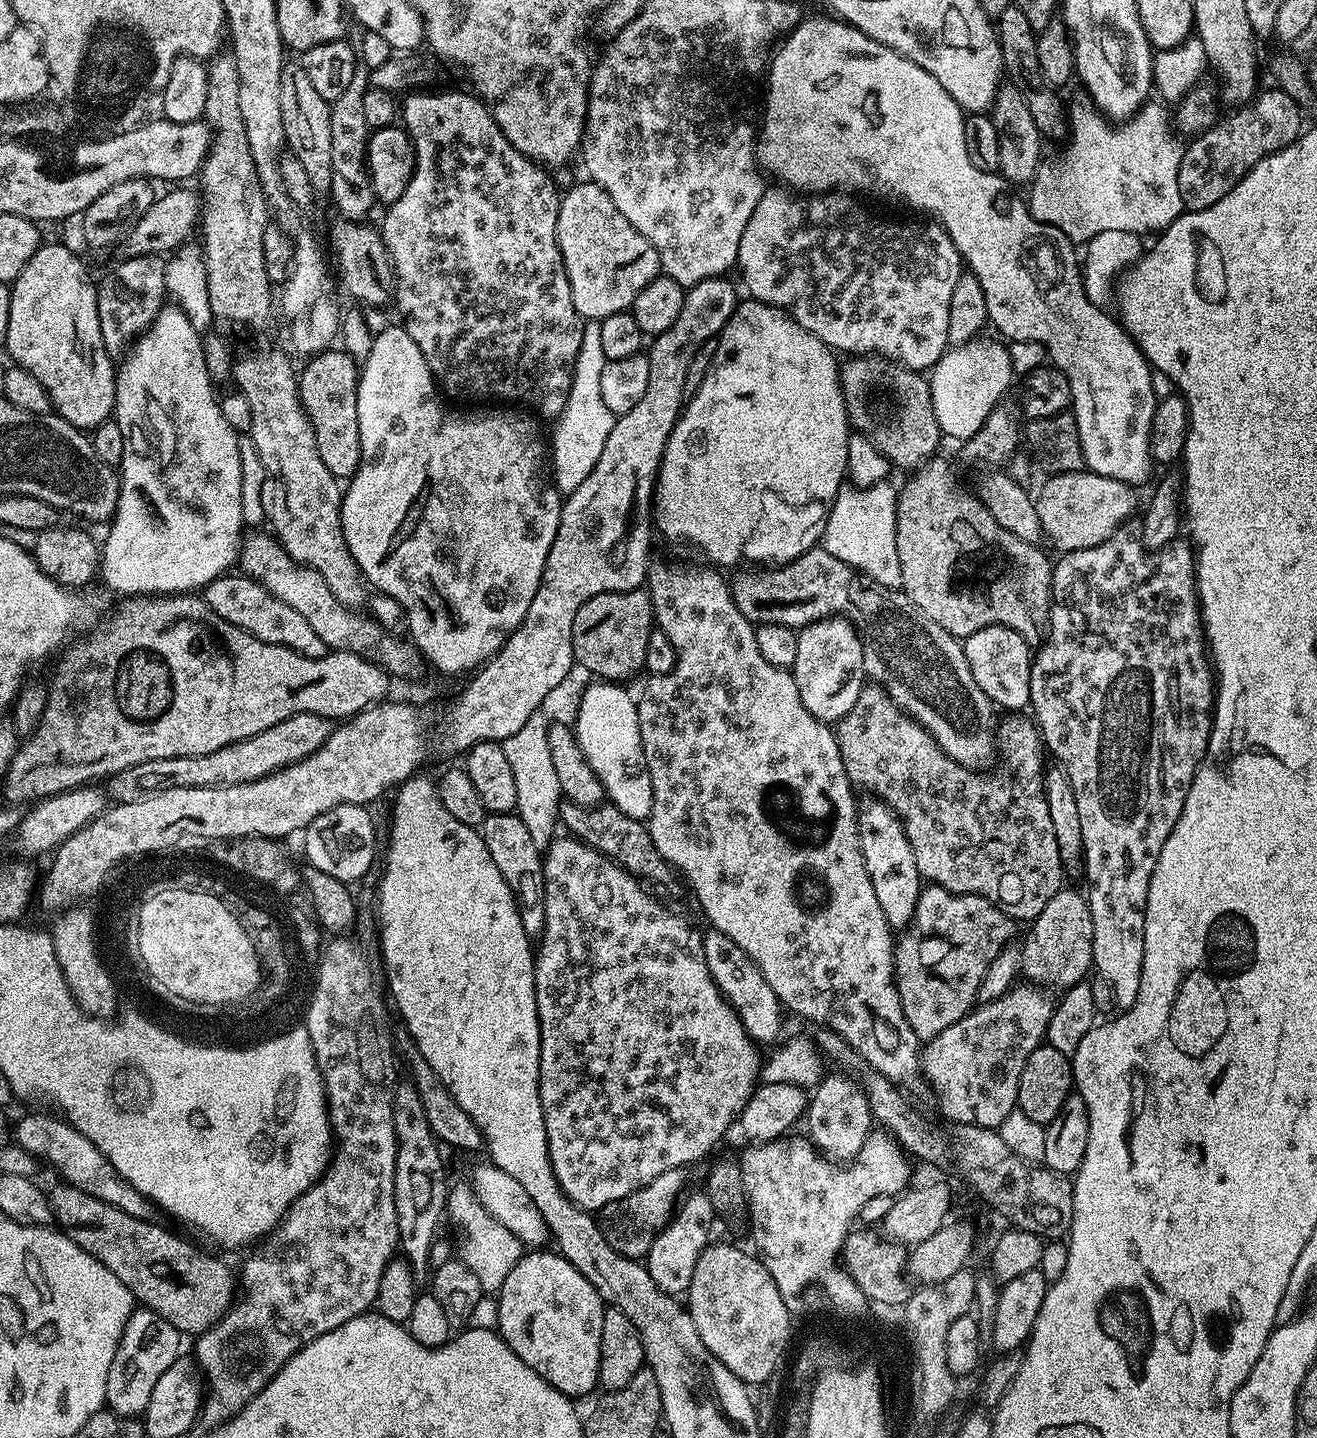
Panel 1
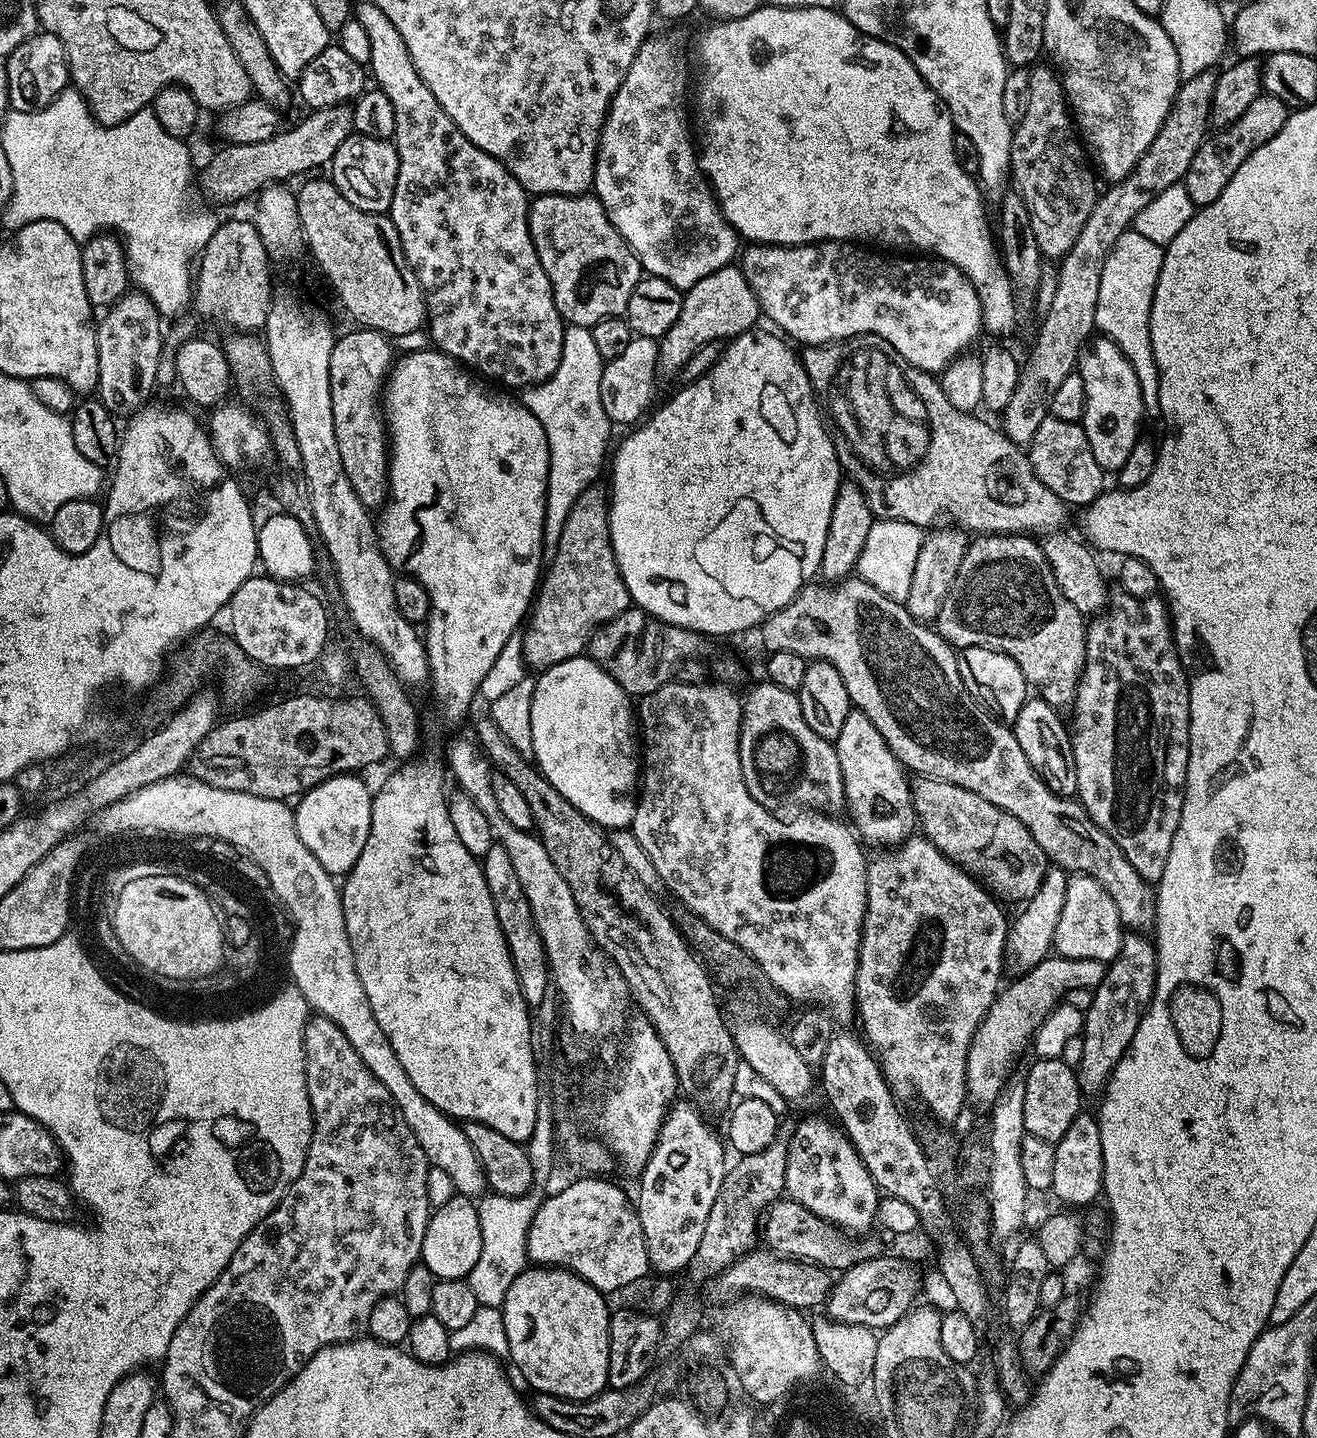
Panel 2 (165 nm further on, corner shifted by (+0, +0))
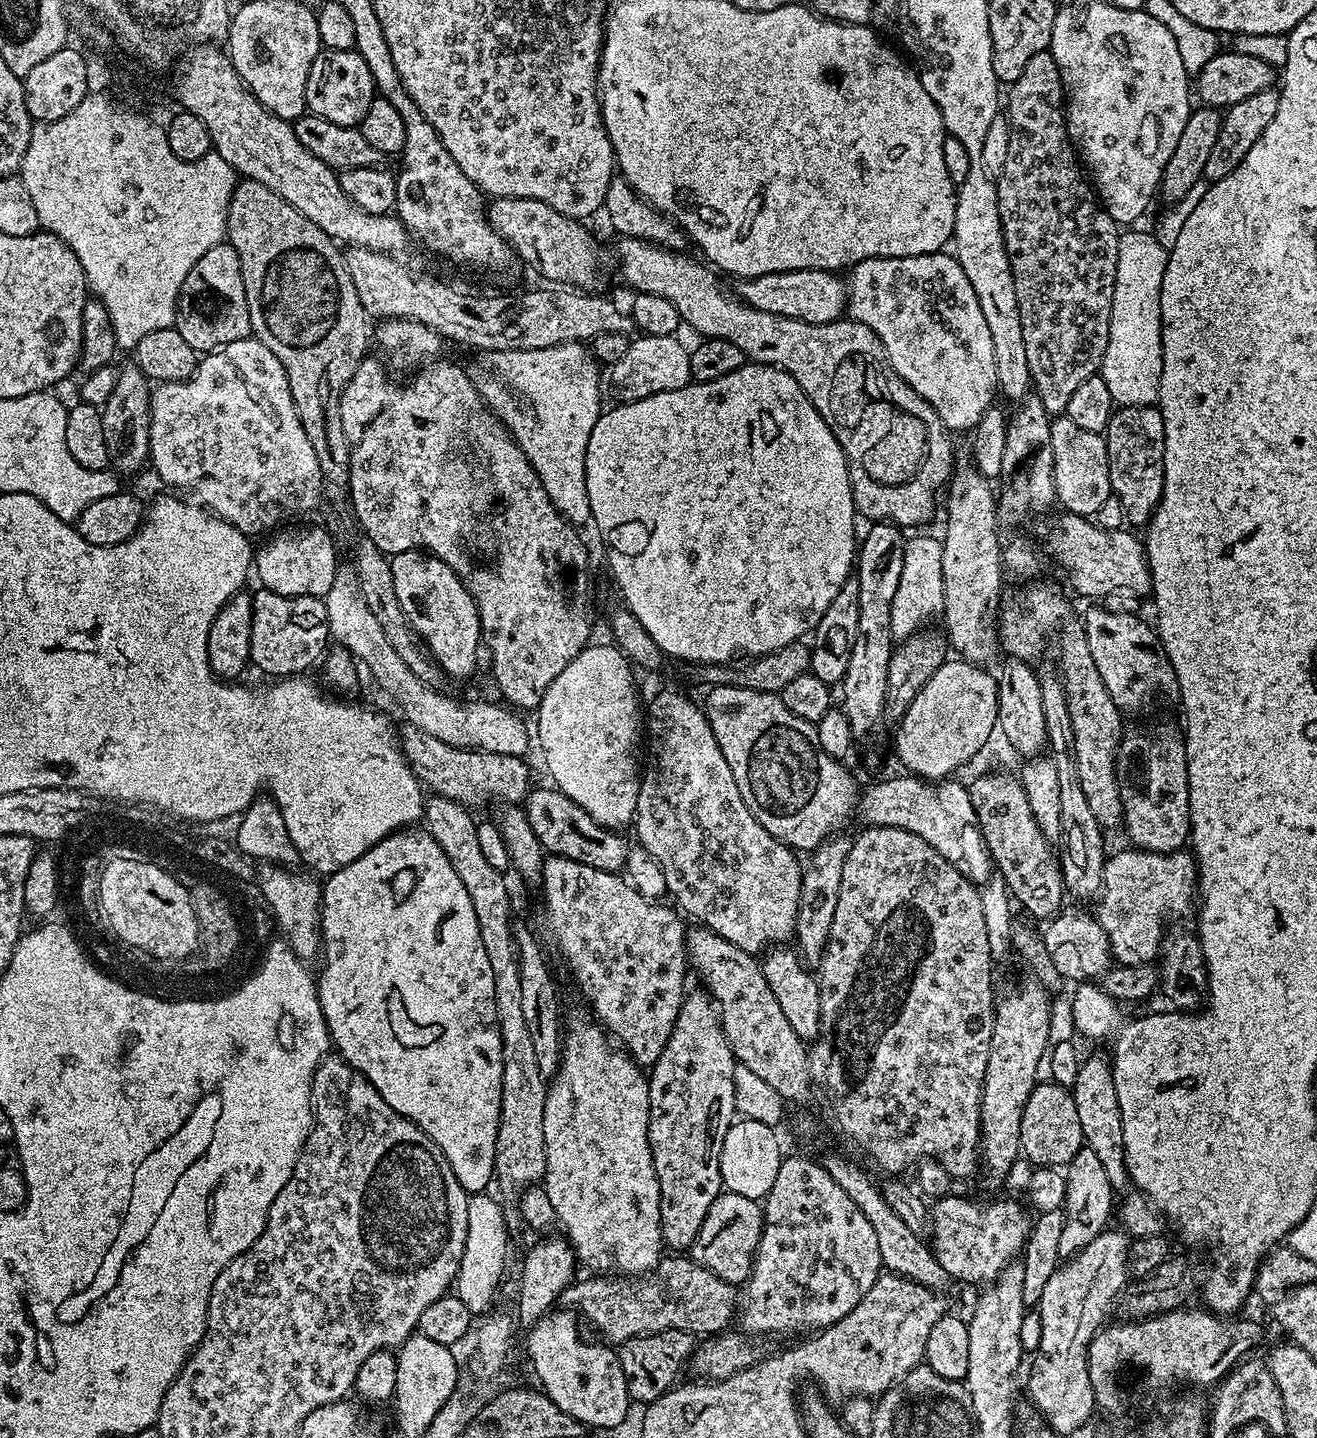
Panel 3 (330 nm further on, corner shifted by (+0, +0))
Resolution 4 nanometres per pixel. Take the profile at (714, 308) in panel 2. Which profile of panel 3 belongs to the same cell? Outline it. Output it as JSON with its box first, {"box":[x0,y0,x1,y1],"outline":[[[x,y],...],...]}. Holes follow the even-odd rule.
{"box":[742,268,848,324],"outline":[[[807,268],[793,272],[762,274],[743,281],[742,299],[751,308],[766,310],[779,316],[793,316],[808,324],[829,324],[831,320],[841,319],[848,306],[848,286],[840,280],[835,271],[822,268]]]}

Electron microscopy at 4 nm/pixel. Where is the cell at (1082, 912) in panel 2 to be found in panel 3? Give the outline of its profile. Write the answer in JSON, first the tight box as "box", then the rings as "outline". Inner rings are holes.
{"box":[1094,850,1197,964],"outline":[[[1188,850],[1178,852],[1116,852],[1107,857],[1104,862],[1104,873],[1101,878],[1101,888],[1095,901],[1094,917],[1105,931],[1109,939],[1111,959],[1116,964],[1151,964],[1160,955],[1160,941],[1166,931],[1164,915],[1172,904],[1172,899],[1183,890],[1184,884],[1197,879],[1196,861],[1193,853]]]}

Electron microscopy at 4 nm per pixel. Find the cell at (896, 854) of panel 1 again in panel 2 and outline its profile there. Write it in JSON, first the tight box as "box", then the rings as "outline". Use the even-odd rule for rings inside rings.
{"box":[834,710,918,850],"outline":[[[852,710],[842,725],[841,733],[834,739],[838,766],[844,779],[844,803],[846,812],[852,815],[851,823],[865,845],[877,844],[880,850],[891,850],[904,843],[917,831],[918,821],[912,805],[912,784],[906,775],[906,769],[897,756],[886,746],[886,738],[878,734],[874,722],[862,712]]]}

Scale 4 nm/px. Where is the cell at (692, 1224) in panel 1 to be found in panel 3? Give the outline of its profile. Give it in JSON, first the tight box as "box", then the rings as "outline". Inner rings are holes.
{"box":[648,991,738,1250],"outline":[[[699,991],[685,995],[674,1030],[648,1076],[648,1137],[658,1174],[663,1238],[672,1250],[692,1246],[710,1206],[723,1191],[722,1142],[737,1113],[735,1070],[738,1061],[728,1045],[720,1025],[720,1013],[711,996],[707,991]]]}

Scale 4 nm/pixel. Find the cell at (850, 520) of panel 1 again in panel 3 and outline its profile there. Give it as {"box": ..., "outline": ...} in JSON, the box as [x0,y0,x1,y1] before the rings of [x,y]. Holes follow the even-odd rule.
{"box":[890,536,944,642],"outline":[[[916,536],[904,545],[902,558],[902,582],[898,582],[898,594],[894,594],[894,606],[890,626],[892,635],[897,641],[903,642],[919,633],[932,615],[939,613],[944,607],[943,546],[939,539],[932,536]]]}

